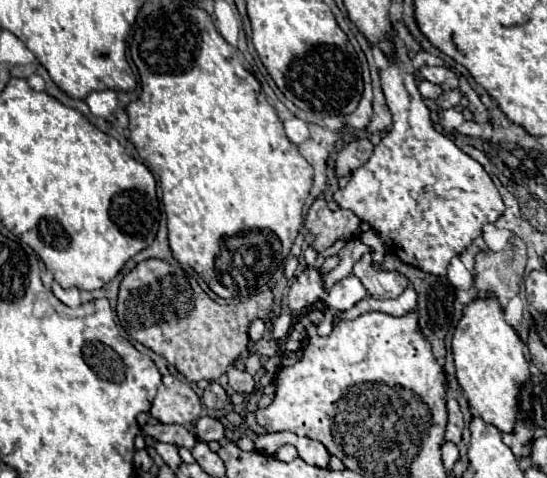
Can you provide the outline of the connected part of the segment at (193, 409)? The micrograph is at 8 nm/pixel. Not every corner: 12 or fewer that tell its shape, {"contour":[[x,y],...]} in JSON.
{"contour":[[165,375],[149,413],[161,423],[199,419],[201,399]]}

